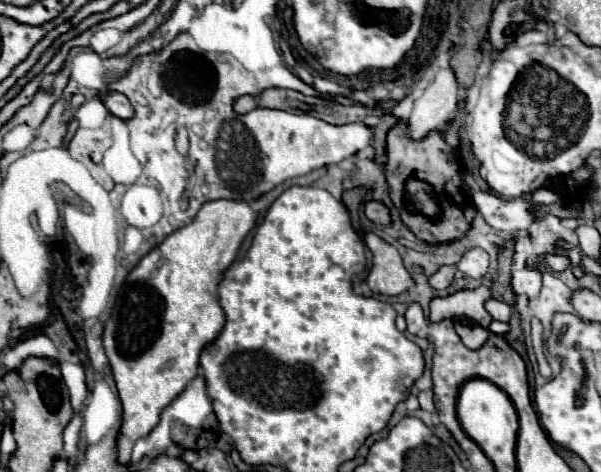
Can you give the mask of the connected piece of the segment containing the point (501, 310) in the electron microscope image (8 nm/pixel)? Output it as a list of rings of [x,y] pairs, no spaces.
[[[490,298],[490,300],[486,302],[486,310],[490,312],[490,316],[492,316],[494,320],[500,320],[500,322],[508,322],[510,316],[512,316],[512,306],[506,304],[506,302],[498,302],[498,300],[494,300],[494,298]]]

